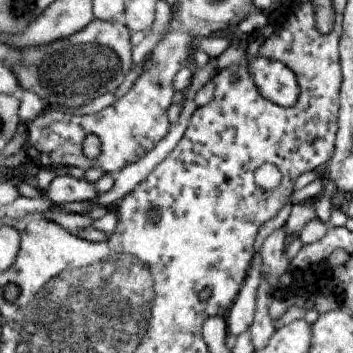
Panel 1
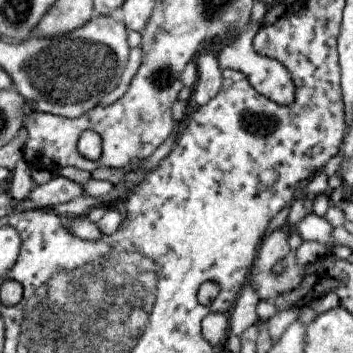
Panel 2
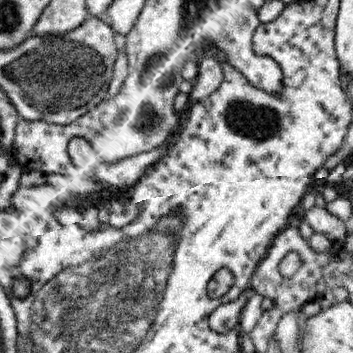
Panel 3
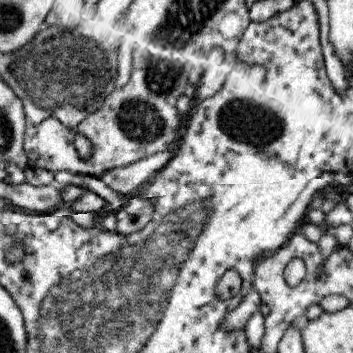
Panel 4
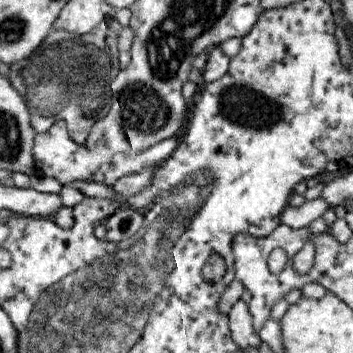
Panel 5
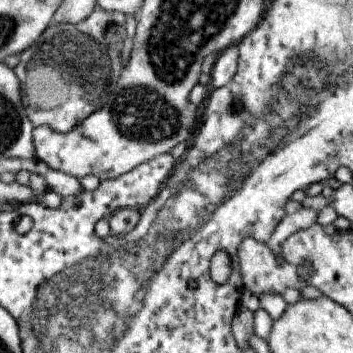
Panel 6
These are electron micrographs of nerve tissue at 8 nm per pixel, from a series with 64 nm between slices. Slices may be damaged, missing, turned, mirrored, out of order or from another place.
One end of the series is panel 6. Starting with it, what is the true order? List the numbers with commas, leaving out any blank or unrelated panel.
6, 5, 4, 3, 2, 1

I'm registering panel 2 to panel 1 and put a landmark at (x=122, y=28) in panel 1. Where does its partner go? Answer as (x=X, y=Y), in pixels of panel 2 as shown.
(x=122, y=28)

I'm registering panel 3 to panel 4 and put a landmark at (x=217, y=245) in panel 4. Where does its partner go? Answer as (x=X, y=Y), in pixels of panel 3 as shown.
(x=212, y=239)

